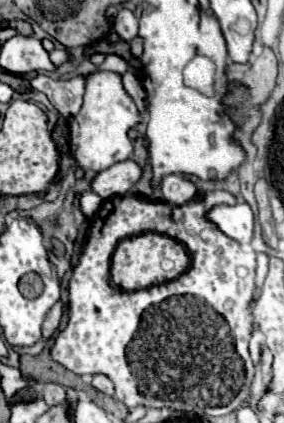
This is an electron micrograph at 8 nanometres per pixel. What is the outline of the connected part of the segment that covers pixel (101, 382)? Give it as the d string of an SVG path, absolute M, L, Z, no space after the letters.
M95 375L95 377L93 377L93 381L91 381L91 385L93 385L97 391L105 393L105 395L115 395L115 389L113 389L111 379L109 379L109 377L105 377L105 375Z

